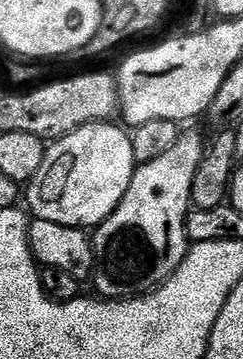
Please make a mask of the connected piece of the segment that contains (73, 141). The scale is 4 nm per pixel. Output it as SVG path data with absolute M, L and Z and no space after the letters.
M112 121L87 123L48 147L42 169L38 169L26 184L27 210L35 218L58 221L58 225L95 229L118 209L126 189L130 189L138 164L131 134L123 126L114 124Z

